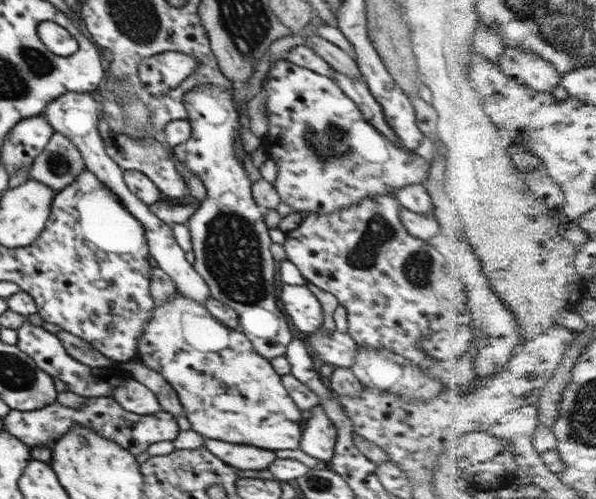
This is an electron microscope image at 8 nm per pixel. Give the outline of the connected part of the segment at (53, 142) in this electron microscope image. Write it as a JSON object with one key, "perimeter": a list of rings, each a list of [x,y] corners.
{"perimeter":[[[54,132],[41,154],[35,157],[30,179],[51,187],[55,192],[63,190],[86,169],[81,153],[67,136]]]}

